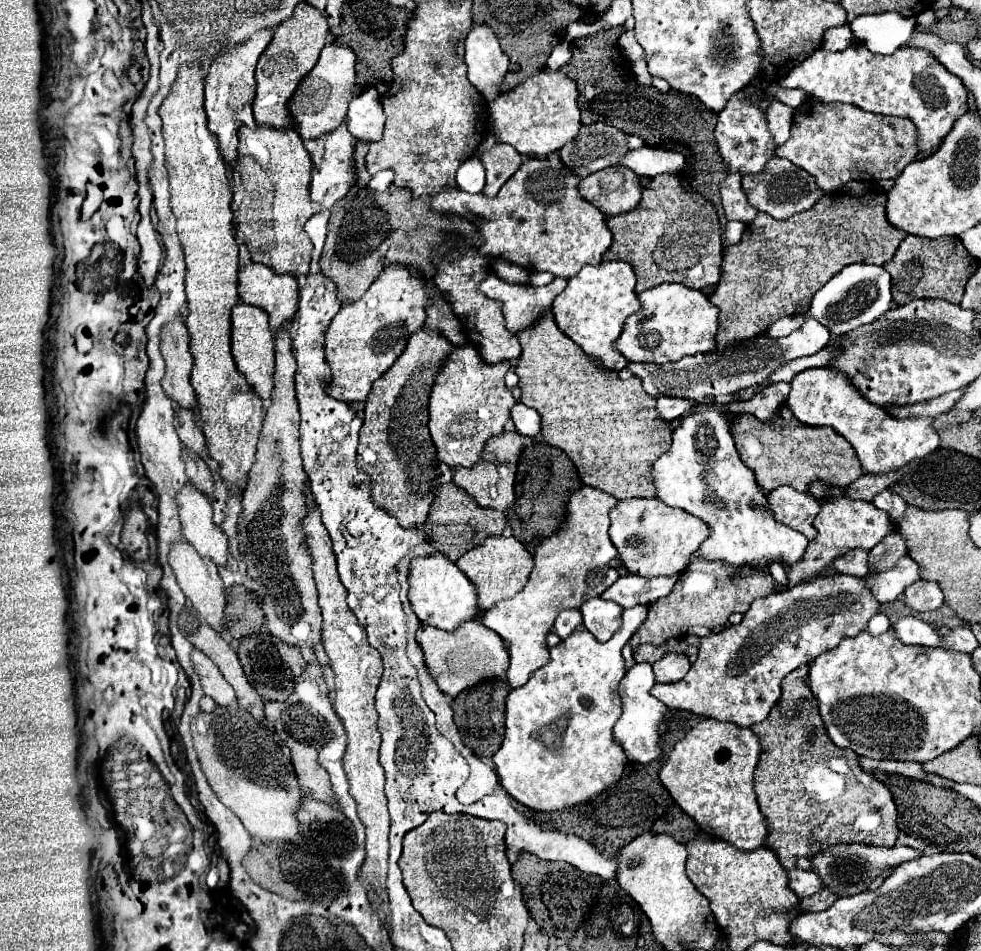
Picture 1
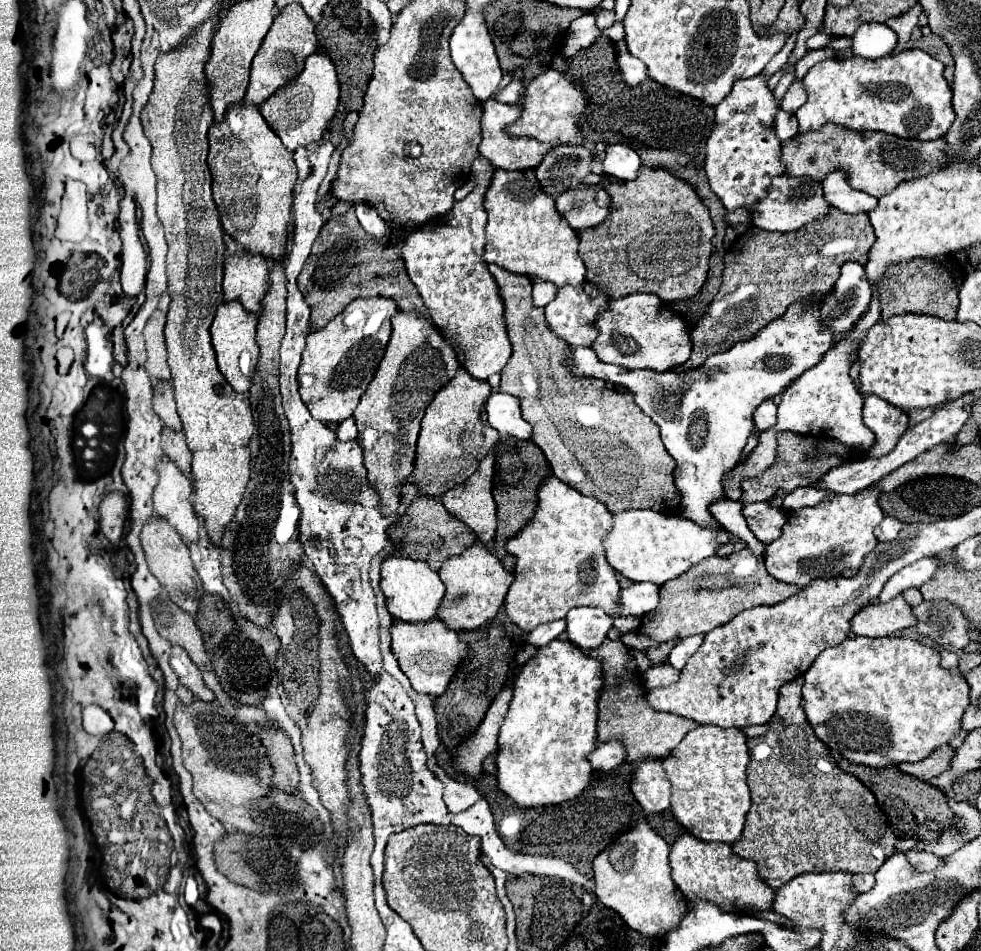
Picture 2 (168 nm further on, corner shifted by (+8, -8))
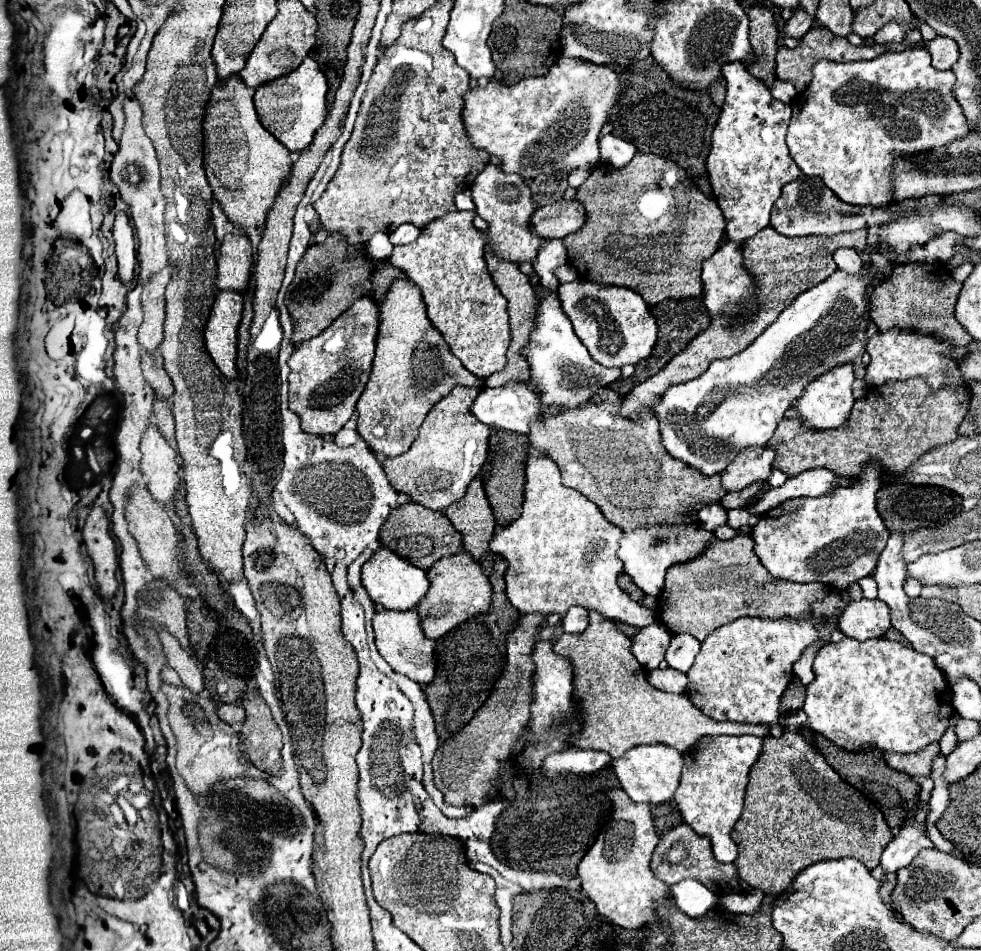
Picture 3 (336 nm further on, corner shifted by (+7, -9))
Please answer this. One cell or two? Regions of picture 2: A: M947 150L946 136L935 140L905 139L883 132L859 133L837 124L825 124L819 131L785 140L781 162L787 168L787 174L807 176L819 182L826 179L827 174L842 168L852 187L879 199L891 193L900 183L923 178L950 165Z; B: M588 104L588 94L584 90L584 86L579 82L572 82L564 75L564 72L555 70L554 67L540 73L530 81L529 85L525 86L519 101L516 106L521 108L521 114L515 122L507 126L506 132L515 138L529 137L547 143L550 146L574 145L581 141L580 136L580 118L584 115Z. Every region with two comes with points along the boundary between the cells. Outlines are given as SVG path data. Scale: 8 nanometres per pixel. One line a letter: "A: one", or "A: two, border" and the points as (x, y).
A: one
B: one

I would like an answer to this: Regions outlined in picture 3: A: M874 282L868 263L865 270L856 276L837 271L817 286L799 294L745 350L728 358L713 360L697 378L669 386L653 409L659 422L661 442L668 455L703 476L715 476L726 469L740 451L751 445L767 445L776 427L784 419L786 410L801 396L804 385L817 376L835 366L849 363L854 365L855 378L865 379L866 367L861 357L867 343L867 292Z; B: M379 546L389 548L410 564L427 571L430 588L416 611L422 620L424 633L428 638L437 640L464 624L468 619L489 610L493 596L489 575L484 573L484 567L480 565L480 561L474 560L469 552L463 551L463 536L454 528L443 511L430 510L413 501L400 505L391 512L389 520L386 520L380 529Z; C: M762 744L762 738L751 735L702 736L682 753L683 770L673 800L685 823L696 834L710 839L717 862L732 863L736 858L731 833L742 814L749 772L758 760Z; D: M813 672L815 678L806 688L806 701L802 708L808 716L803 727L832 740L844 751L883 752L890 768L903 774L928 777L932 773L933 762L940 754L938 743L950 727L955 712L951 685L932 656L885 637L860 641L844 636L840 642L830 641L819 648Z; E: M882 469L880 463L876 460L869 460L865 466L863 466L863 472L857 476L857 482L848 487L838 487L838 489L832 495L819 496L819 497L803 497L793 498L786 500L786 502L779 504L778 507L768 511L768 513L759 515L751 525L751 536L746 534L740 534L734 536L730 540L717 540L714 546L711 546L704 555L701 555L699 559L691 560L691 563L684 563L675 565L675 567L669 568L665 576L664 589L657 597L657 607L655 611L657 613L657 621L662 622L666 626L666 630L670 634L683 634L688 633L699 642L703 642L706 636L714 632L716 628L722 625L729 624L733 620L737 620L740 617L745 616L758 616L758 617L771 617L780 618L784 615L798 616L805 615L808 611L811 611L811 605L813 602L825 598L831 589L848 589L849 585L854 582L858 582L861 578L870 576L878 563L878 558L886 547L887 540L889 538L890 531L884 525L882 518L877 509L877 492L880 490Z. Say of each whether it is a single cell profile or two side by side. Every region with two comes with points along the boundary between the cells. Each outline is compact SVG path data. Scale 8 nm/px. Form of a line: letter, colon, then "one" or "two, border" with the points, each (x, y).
A: one
B: two, border (462, 551), (445, 555), (426, 570)
C: one
D: two, border (937, 743), (929, 743), (921, 750), (909, 753), (883, 753)
E: two, border (751, 536), (759, 562), (774, 577), (797, 582), (819, 581), (831, 588)

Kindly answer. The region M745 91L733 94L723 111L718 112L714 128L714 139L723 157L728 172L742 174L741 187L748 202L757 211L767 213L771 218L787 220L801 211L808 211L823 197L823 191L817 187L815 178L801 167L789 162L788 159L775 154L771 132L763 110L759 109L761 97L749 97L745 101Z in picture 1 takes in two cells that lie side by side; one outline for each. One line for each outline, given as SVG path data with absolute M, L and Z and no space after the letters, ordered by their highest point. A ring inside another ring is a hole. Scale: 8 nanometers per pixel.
M745 91L733 94L723 111L718 112L714 128L714 139L719 148L719 154L723 157L724 166L728 172L745 174L759 174L766 167L767 161L776 156L776 147L773 144L771 132L769 132L767 118L763 110L759 109L761 97L749 97L751 101L745 101Z
M778 156L769 159L761 173L742 175L741 187L752 207L778 220L787 220L801 211L810 210L824 194L807 171Z

